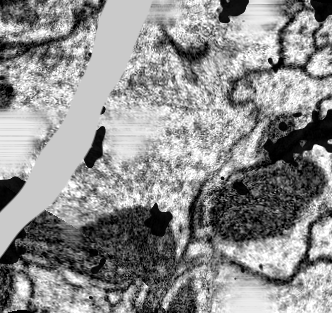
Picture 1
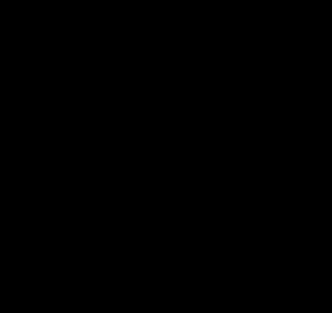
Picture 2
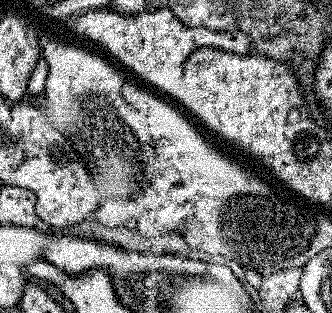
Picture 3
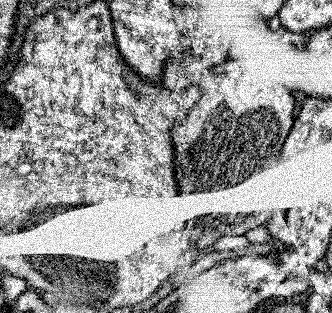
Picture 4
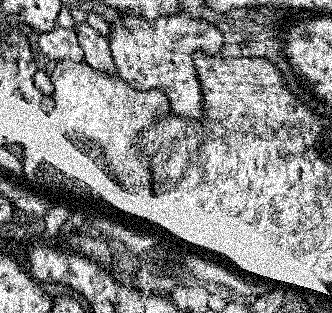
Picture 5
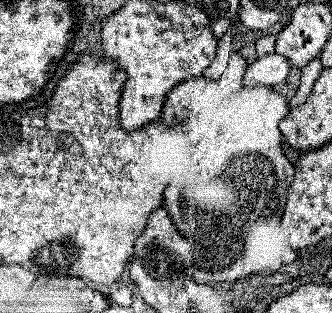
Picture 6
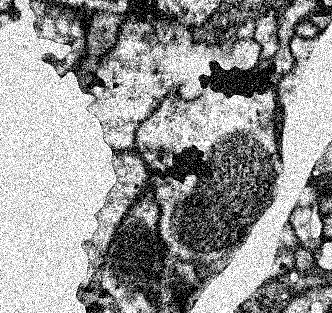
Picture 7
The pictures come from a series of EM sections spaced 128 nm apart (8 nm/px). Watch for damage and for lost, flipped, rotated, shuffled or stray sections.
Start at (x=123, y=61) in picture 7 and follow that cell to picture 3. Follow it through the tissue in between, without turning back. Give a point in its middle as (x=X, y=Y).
(x=151, y=52)

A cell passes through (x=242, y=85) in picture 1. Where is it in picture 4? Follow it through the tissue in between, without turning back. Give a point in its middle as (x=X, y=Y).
(x=220, y=151)

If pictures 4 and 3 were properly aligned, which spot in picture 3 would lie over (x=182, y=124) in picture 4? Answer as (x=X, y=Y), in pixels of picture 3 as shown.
(x=143, y=120)

